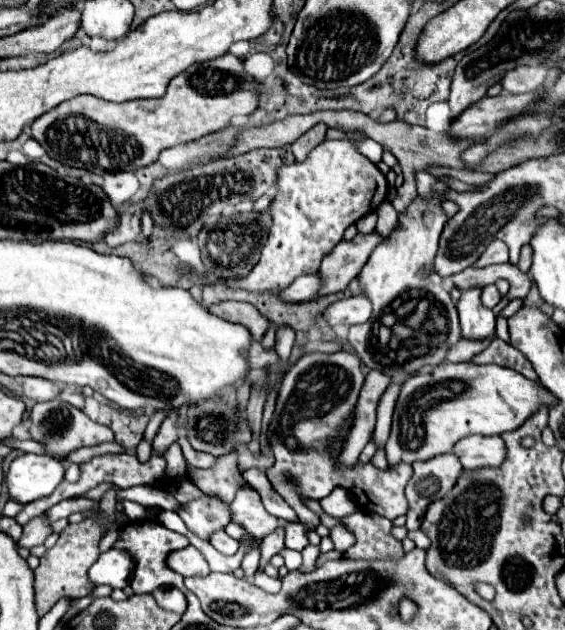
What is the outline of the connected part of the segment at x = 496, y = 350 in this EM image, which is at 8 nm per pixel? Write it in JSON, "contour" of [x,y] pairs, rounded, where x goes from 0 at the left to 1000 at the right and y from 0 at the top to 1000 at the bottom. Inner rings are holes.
{"contour":[[[873,537],[869,546],[865,546],[865,552],[855,556],[851,562],[837,565],[834,575],[841,575],[841,578],[897,581],[897,584],[908,584],[912,590],[926,594],[929,600],[936,600],[936,603],[943,603],[943,606],[954,606],[954,600],[950,600],[943,581],[936,578],[936,571],[929,571],[929,565],[926,565],[919,556],[912,556],[908,549],[894,546],[894,543],[883,540],[883,537]]]}

